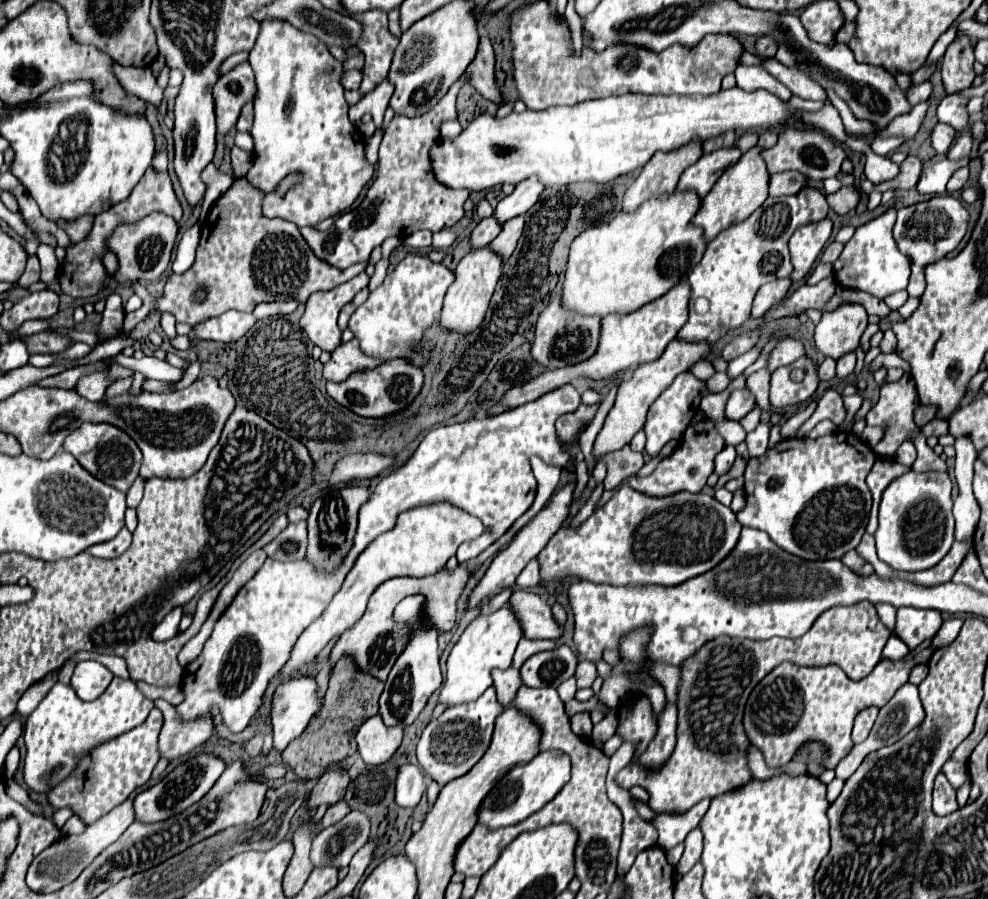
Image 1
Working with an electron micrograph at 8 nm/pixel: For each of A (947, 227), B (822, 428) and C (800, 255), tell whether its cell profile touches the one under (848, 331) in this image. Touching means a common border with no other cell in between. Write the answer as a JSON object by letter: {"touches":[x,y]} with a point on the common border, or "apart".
{"A":"apart","B":"apart","C":"apart"}

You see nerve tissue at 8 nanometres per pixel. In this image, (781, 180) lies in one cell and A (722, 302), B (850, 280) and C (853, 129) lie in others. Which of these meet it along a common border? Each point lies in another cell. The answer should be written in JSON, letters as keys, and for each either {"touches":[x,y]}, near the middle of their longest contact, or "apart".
{"A":{"touches":[788,194]},"B":"apart","C":"apart"}

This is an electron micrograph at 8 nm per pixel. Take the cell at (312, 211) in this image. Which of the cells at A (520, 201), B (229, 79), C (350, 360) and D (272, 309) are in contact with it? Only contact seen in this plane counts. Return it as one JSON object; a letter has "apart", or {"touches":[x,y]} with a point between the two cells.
{"A":"apart","B":{"touches":[254,79]},"C":"apart","D":"apart"}

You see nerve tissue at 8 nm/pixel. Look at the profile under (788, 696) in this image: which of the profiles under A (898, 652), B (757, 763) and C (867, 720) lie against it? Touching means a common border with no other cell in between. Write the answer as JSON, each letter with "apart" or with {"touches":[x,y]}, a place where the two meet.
{"A":{"touches":[895,660]},"B":{"touches":[763,756]},"C":{"touches":[855,717]}}

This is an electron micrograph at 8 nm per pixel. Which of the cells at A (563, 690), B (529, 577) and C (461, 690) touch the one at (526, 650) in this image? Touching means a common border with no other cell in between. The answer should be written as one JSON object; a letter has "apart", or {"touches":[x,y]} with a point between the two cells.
{"A":"apart","B":"apart","C":{"touches":[514,651]}}

